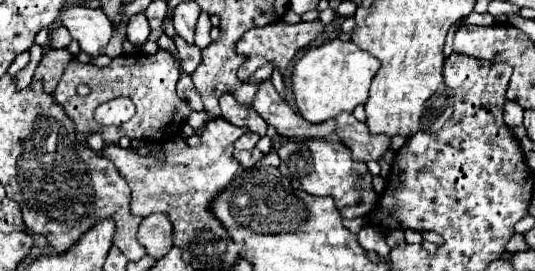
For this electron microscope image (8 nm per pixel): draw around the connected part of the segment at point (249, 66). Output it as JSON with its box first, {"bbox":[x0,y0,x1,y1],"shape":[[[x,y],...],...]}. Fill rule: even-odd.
{"bbox":[235,20,325,82],"shape":[[[279,20],[279,22],[267,24],[267,26],[257,28],[257,30],[249,30],[249,34],[245,34],[237,42],[237,46],[235,46],[237,54],[243,56],[243,64],[237,70],[239,80],[241,82],[247,82],[253,76],[253,72],[257,68],[261,68],[263,64],[267,64],[267,62],[271,62],[275,68],[279,68],[279,72],[285,72],[285,68],[289,68],[289,62],[297,56],[297,52],[299,50],[305,50],[317,36],[321,36],[323,34],[323,28],[325,26],[321,24],[321,20],[315,20],[315,22],[299,22],[295,26]]]}

